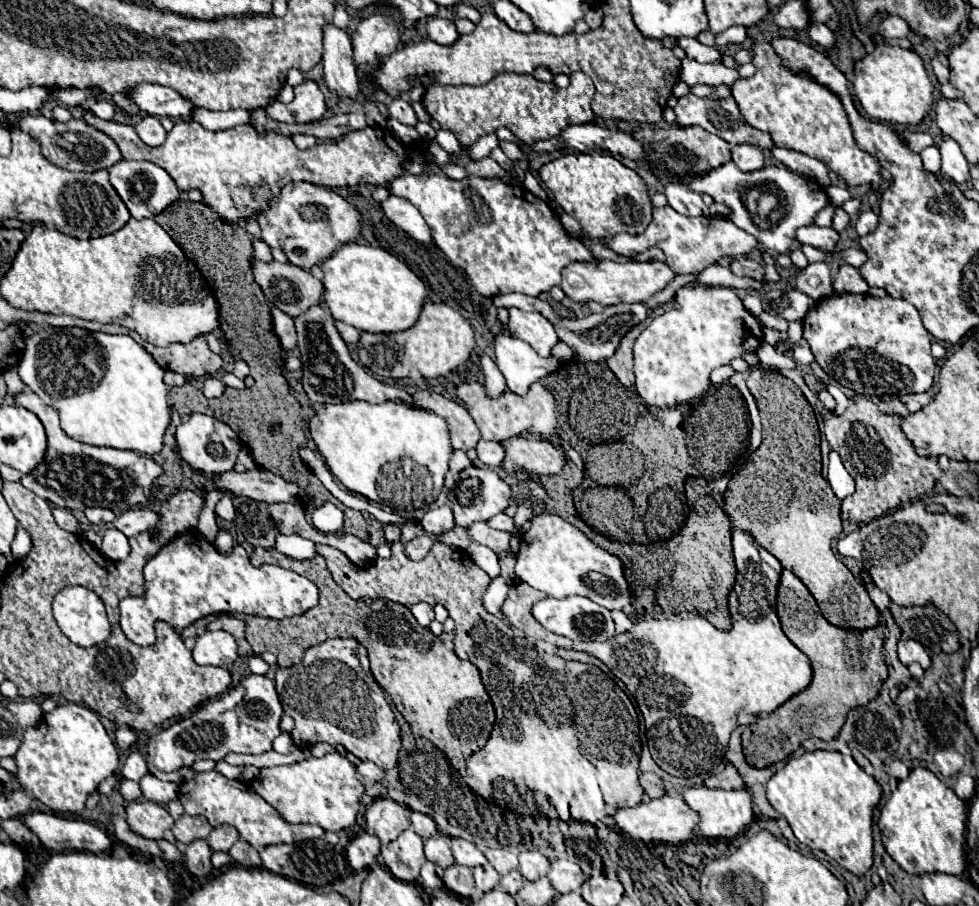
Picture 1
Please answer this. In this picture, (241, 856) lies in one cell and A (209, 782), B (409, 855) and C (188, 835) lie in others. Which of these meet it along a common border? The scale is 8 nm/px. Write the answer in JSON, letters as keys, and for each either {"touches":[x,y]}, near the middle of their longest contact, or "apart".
{"A":{"touches":[249,843]},"B":"apart","C":"apart"}

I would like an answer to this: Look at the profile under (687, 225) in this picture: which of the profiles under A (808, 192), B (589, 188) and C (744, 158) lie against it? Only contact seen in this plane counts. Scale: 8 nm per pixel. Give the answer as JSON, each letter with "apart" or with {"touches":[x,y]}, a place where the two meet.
{"A":{"touches":[745,231]},"B":{"touches":[630,232]},"C":"apart"}

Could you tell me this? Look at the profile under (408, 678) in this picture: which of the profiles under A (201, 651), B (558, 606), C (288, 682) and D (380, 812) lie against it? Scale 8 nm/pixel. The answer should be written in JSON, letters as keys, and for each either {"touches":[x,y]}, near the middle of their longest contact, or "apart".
{"A":{"touches":[227,632]},"B":"apart","C":{"touches":[359,644]},"D":"apart"}

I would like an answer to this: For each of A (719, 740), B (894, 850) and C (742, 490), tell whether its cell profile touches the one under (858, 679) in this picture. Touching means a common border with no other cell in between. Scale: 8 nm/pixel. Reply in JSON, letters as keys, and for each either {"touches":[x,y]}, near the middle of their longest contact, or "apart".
{"A":{"touches":[792,645]},"B":"apart","C":{"touches":[819,607]}}

